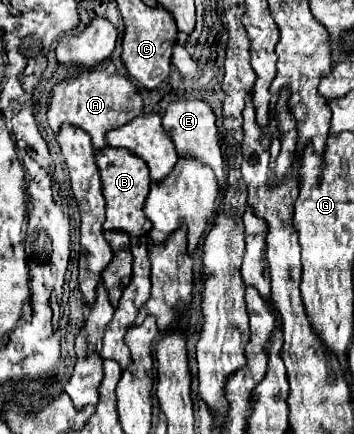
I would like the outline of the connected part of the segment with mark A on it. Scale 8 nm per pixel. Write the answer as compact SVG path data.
M102 69L82 71L76 79L60 83L52 89L52 101L48 107L48 123L54 133L60 131L62 123L68 121L74 127L84 129L92 137L94 149L108 147L106 133L130 123L134 117L142 115L142 97L128 77L112 75L108 77Z

